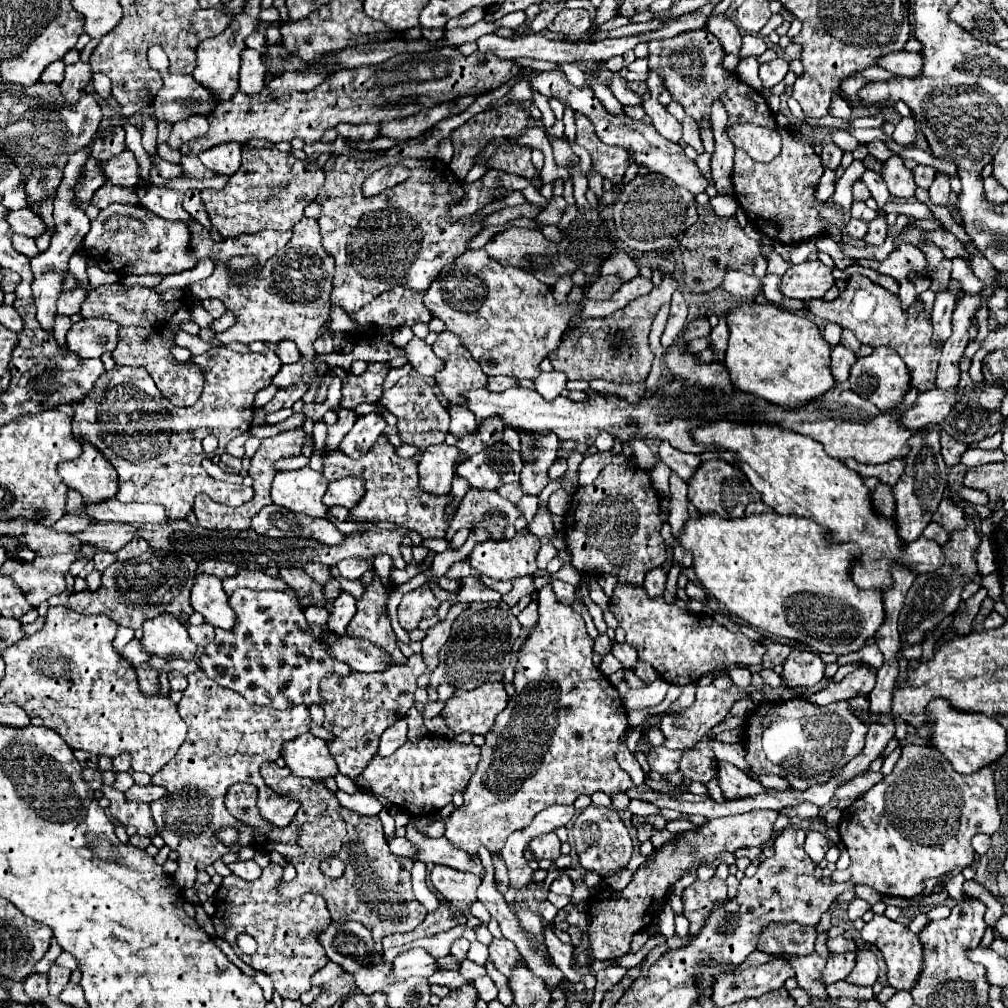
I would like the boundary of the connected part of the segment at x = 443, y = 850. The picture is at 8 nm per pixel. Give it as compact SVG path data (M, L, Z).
M409 816L409 822L405 827L405 837L419 845L419 849L421 849L421 853L417 855L419 861L433 863L433 865L447 865L447 867L455 867L461 871L471 871L477 877L485 875L485 867L483 867L479 855L469 855L467 851L459 851L457 847L449 845L445 837L441 837L441 839L423 837L415 825L416 820L418 820L417 817Z

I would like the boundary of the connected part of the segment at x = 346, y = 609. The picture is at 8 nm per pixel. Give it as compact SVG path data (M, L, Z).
M341 591L341 595L337 597L335 607L333 607L333 611L329 615L329 621L327 621L329 629L335 635L345 635L345 627L351 623L353 615L355 615L355 609L357 609L355 603L357 603L357 599L347 591Z

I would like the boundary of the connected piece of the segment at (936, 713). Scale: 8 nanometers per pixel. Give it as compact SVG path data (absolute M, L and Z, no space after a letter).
M943 697L931 699L925 711L927 711L927 717L933 719L931 723L927 723L931 731L929 745L941 751L951 761L957 773L969 775L981 769L983 765L995 763L1007 751L1007 731L993 717L987 717L983 713L959 711Z

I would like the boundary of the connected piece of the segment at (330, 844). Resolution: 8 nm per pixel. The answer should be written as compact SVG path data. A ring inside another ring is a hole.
M265 763L265 765L261 767L261 775L263 775L265 783L267 783L273 791L281 793L283 797L291 797L291 799L295 799L295 801L301 801L301 809L299 809L297 815L293 817L291 825L287 825L287 827L283 827L283 829L281 829L281 827L277 829L277 827L273 827L271 823L267 823L267 821L263 821L263 819L253 819L251 813L241 813L241 801L239 801L241 795L239 795L239 791L237 791L237 787L241 787L241 785L233 785L233 787L227 791L229 799L233 799L233 803L229 805L229 809L231 809L229 813L235 815L239 821L251 825L251 827L257 831L255 843L253 843L257 851L263 851L263 849L265 849L265 851L279 851L281 855L289 857L289 859L293 861L293 865L299 869L299 873L297 873L299 879L295 877L295 879L291 881L291 885L283 885L285 889L279 889L279 895L283 895L283 897L301 897L303 893L321 895L321 897L327 901L331 919L333 919L335 923L359 921L359 923L363 923L363 925L371 931L371 935L373 935L375 941L381 941L385 935L391 935L391 933L413 931L413 929L425 919L427 909L415 899L415 895L413 895L413 891L411 891L411 867L413 867L413 863L411 863L411 859L393 855L393 853L389 851L389 843L387 843L387 839L385 839L385 835L383 835L383 825L381 825L379 817L365 817L365 815L359 815L359 813L355 813L355 811L343 809L343 807L337 803L335 795L323 785L323 781L293 779L295 783L289 783L289 781L291 781L291 779L289 779L289 777L291 777L289 767L277 767L275 763ZM329 857L339 857L339 859L345 863L345 873L343 873L343 877L331 879L331 877L325 877L325 875L321 873L319 865L321 865L325 859L329 859ZM301 879L305 879L305 885L297 885L297 881L301 881Z

